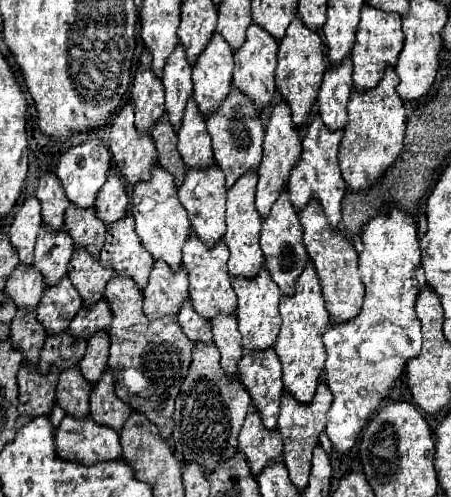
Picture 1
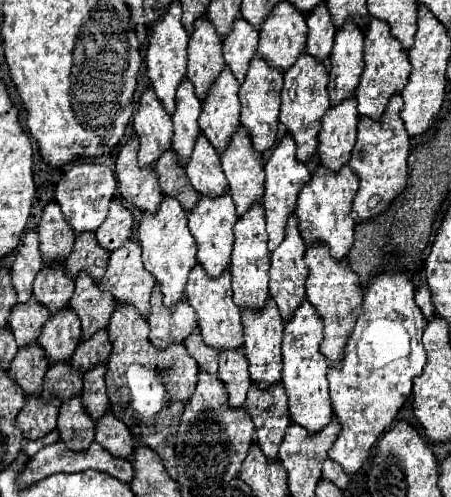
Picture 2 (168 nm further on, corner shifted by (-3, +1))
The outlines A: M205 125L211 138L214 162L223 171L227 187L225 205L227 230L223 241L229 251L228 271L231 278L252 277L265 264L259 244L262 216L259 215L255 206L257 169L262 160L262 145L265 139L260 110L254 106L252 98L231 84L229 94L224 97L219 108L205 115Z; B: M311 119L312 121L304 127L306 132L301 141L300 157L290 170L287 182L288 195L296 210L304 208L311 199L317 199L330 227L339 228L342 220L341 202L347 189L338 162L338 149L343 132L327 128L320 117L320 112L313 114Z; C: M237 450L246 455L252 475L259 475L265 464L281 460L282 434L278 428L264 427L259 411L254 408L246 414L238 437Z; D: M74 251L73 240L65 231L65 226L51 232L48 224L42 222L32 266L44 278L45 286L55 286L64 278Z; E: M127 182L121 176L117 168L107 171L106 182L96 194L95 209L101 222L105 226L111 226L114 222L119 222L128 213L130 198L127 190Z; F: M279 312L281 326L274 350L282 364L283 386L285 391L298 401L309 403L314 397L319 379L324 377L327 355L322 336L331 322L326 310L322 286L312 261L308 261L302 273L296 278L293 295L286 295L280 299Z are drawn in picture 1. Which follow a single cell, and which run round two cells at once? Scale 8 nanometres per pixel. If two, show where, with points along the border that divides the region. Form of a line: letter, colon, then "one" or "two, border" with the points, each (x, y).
A: two, border (256, 171), (249, 170), (244, 172), (227, 188)
B: one
C: one
D: one
E: one
F: one

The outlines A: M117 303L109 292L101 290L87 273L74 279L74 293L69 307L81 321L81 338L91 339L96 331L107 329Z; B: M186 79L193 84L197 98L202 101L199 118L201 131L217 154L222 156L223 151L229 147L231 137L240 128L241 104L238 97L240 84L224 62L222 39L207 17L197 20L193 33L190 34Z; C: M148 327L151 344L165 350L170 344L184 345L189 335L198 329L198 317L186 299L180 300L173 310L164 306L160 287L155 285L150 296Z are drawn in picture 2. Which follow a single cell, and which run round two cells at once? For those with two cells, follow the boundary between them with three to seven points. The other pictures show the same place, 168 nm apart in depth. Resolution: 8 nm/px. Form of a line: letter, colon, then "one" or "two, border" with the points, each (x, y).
A: one
B: two, border (225, 65), (212, 83), (207, 95), (201, 100)
C: one

